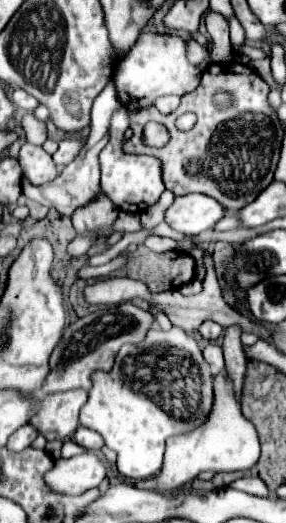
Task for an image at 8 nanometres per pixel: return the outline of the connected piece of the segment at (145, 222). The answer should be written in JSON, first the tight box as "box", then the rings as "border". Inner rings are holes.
{"box":[140,190,198,254],"border":[[[165,190],[155,205],[142,211],[140,214],[141,223],[143,229],[146,230],[146,238],[149,235],[171,238],[180,244],[181,251],[189,254],[198,245],[189,239],[190,236],[174,231],[164,220],[165,211],[173,203],[174,199],[173,193]]]}

